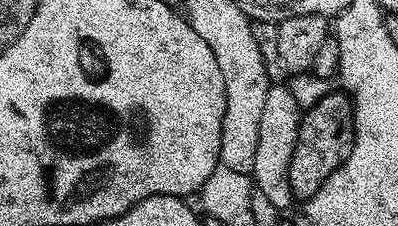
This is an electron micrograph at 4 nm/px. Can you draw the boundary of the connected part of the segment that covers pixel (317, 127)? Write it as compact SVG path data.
M339 89L329 92L328 95L327 92L320 94L318 101L302 112L297 145L293 145L293 157L289 157L289 173L287 174L288 186L296 200L310 199L311 195L317 193L317 189L321 189L321 185L325 185L325 181L329 181L332 173L346 161L355 144L356 126L355 110L351 108L351 97Z

